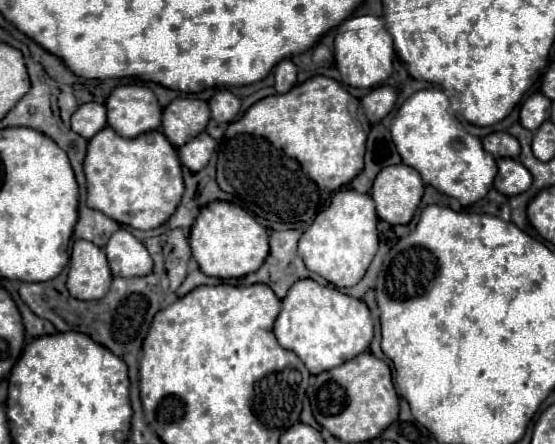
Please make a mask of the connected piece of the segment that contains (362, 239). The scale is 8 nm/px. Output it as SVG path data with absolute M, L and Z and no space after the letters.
M341 189L333 195L331 205L315 217L311 227L307 227L299 239L299 255L309 271L319 273L335 287L353 287L363 279L377 253L377 245L377 213L371 195Z

